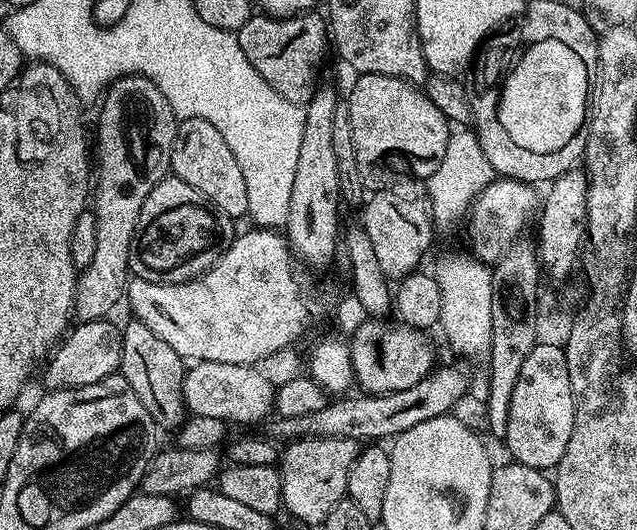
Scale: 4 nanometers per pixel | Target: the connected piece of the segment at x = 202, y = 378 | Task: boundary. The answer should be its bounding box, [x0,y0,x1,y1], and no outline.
[183,361,275,427]

